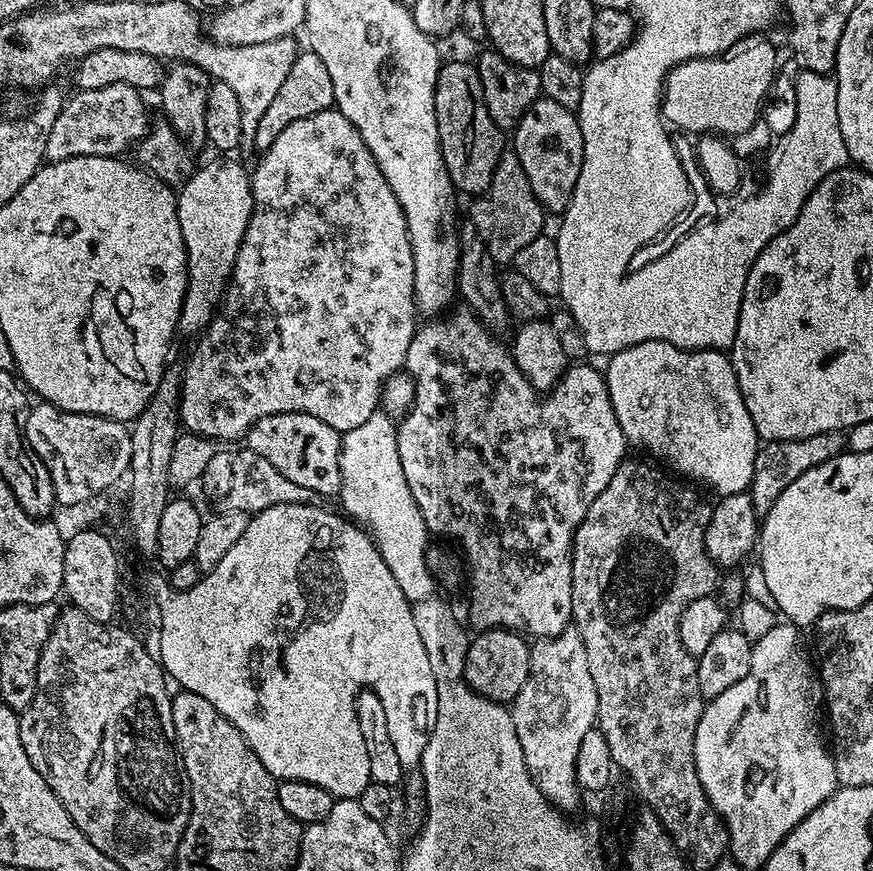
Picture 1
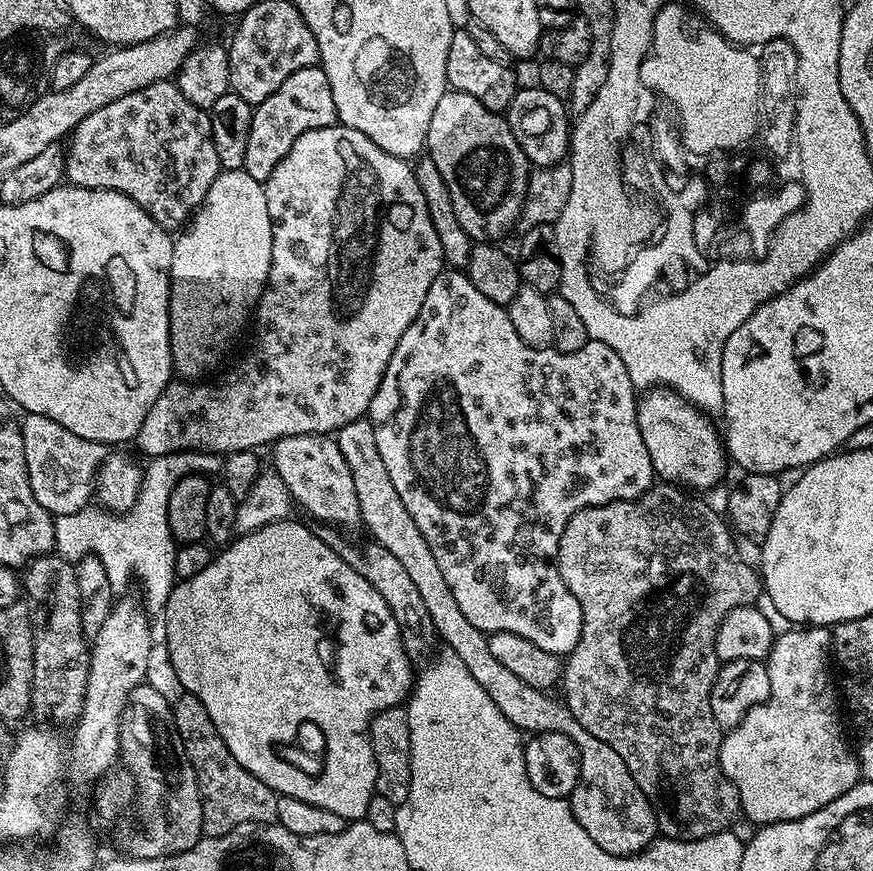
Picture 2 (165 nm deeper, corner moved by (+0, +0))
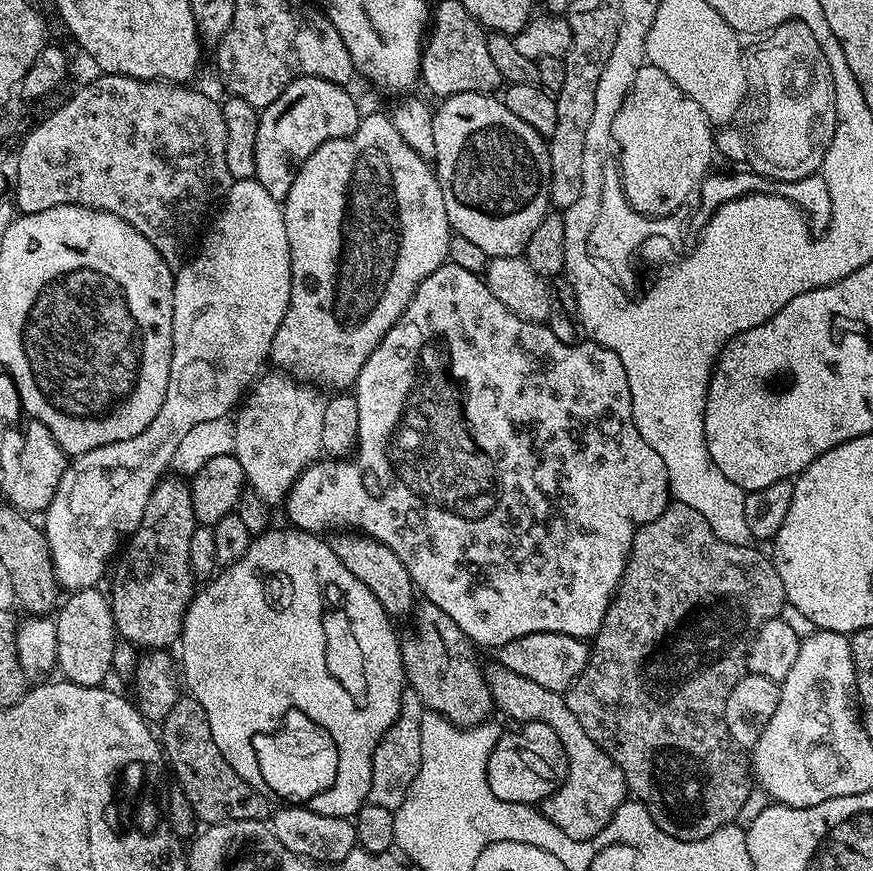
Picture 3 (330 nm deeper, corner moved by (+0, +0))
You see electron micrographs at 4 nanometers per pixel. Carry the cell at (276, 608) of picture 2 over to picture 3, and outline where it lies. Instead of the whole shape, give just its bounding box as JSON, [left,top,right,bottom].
[178,526,406,816]

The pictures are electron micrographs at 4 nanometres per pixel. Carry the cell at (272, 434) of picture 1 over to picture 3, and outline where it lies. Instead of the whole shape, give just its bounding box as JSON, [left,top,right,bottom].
[330,534,418,618]

